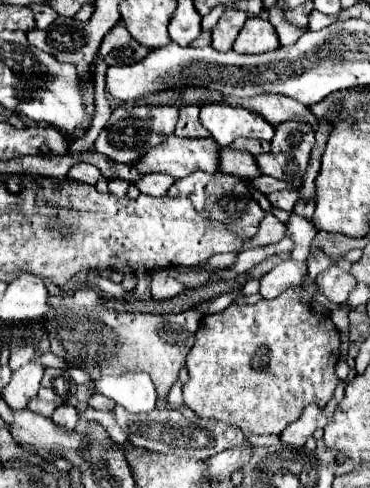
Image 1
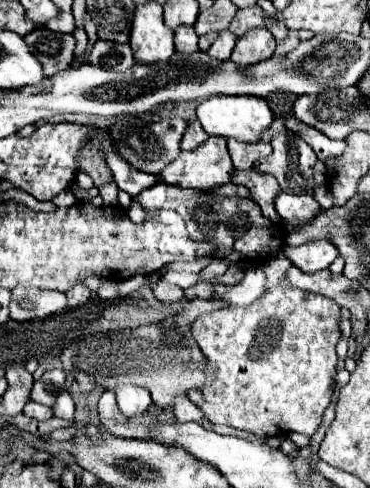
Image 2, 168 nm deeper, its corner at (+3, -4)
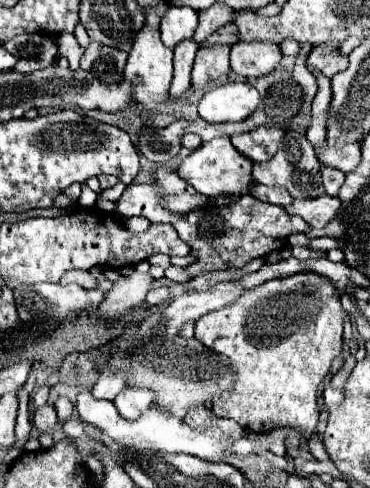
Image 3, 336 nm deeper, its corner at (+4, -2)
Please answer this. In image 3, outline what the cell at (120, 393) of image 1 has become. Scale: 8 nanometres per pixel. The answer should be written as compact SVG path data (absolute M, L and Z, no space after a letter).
M129 387L115 397L115 407L123 419L137 419L147 407L153 407L153 391Z

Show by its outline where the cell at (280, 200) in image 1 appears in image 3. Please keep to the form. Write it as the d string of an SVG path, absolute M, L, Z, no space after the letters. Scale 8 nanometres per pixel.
M323 195L323 197L317 197L317 199L295 199L293 205L287 207L287 211L291 215L303 217L311 227L321 229L329 221L333 221L333 217L337 215L339 207L341 207L339 197Z

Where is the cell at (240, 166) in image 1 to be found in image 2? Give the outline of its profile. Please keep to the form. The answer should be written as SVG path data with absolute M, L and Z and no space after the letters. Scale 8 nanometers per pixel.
M234 171L232 175L232 183L240 183L244 187L250 189L252 199L260 205L262 215L270 221L274 221L276 225L282 221L280 215L274 209L274 197L280 193L280 185L272 175L260 173L260 171Z

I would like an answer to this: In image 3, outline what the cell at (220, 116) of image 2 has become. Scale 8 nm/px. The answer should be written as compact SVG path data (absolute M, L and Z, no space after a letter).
M229 81L201 97L199 115L209 123L243 121L255 111L259 99L259 91L249 81Z

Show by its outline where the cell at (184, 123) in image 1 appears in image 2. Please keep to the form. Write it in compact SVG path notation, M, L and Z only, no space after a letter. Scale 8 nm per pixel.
M198 119L194 121L188 121L188 127L184 131L184 137L182 137L182 149L196 149L200 143L204 143L210 135L202 129L202 125L198 123Z

